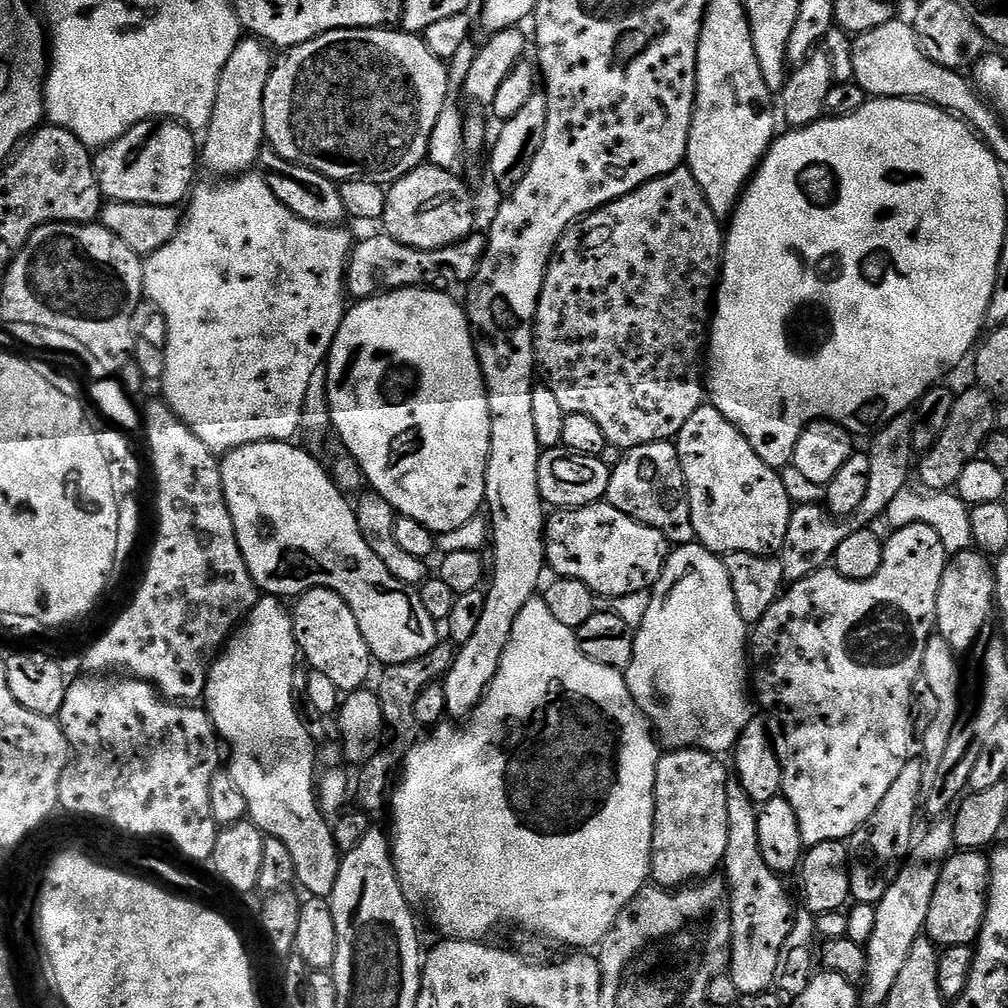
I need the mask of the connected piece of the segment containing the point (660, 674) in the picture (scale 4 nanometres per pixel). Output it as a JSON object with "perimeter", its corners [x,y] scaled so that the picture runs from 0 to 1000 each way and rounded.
{"perimeter":[[[693,538],[686,540],[676,540],[664,551],[663,557],[659,560],[659,564],[655,574],[651,576],[646,584],[647,596],[645,605],[641,605],[641,613],[637,613],[634,623],[629,627],[629,649],[625,653],[623,662],[618,664],[619,676],[623,679],[623,684],[629,696],[638,706],[643,717],[647,719],[650,729],[654,731],[660,739],[672,742],[697,742],[699,746],[707,748],[725,747],[729,743],[730,737],[734,735],[734,730],[740,724],[744,713],[742,706],[742,690],[744,694],[744,623],[739,619],[736,609],[732,609],[732,597],[728,597],[728,581],[724,581],[724,569],[720,565],[717,555],[702,544],[697,544]]]}

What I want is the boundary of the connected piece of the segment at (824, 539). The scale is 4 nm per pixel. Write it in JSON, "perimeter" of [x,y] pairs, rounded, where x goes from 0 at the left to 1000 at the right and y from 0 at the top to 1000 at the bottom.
{"perimeter":[[[898,411],[889,413],[882,421],[878,421],[864,434],[865,444],[860,445],[863,454],[863,474],[859,478],[859,494],[855,494],[855,502],[851,502],[851,506],[840,514],[830,514],[820,506],[815,506],[810,500],[794,500],[791,499],[786,506],[784,514],[784,522],[780,526],[780,534],[772,549],[772,554],[776,558],[776,565],[778,566],[779,576],[789,577],[800,573],[804,569],[808,569],[812,564],[818,563],[828,553],[831,542],[845,528],[850,528],[853,524],[859,524],[868,521],[868,516],[878,511],[883,502],[883,498],[887,498],[887,494],[891,494],[893,488],[898,487],[901,476],[901,467],[907,464],[907,419],[908,412]]]}

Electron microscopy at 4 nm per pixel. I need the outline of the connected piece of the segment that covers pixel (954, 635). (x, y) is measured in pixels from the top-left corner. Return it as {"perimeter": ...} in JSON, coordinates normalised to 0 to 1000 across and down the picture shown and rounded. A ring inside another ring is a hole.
{"perimeter":[[[960,545],[947,549],[938,559],[929,594],[929,620],[932,630],[942,637],[945,644],[955,647],[971,636],[987,596],[987,564],[976,549]]]}

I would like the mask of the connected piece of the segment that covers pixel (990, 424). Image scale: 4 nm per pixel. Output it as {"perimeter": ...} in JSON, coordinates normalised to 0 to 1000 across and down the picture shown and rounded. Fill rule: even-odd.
{"perimeter":[[[963,384],[949,392],[946,407],[942,407],[942,419],[938,419],[938,427],[935,427],[931,438],[927,438],[927,442],[912,453],[911,468],[913,464],[913,476],[917,479],[914,481],[918,485],[926,488],[943,485],[950,478],[950,470],[954,470],[954,462],[973,451],[981,431],[989,424],[989,398],[975,385]]]}

